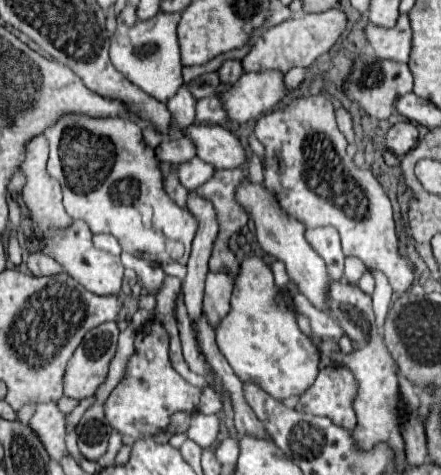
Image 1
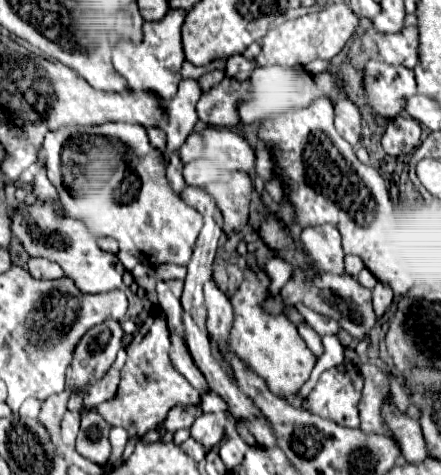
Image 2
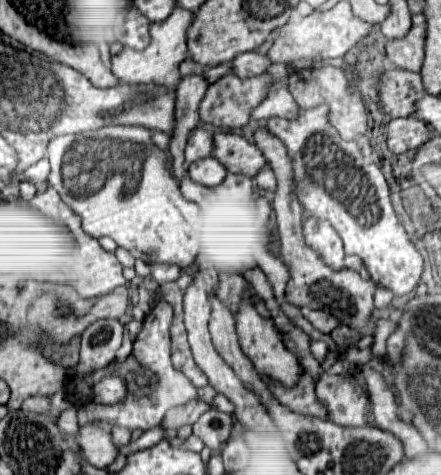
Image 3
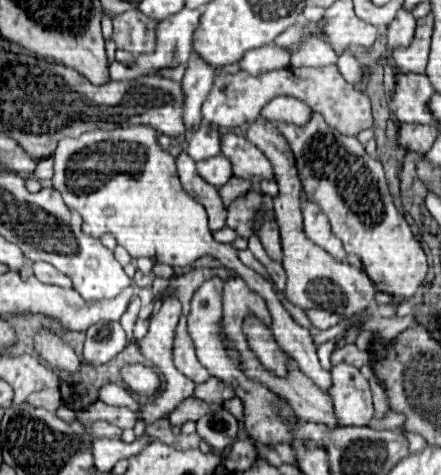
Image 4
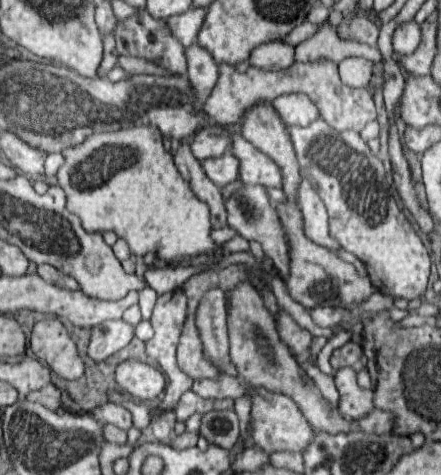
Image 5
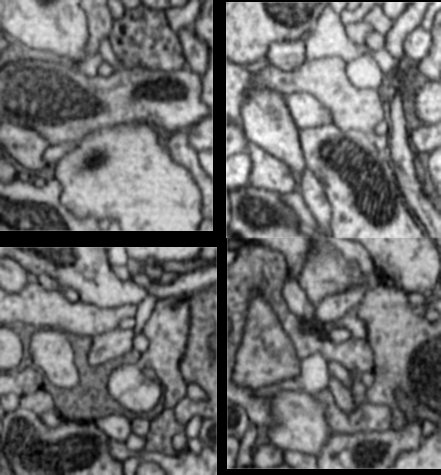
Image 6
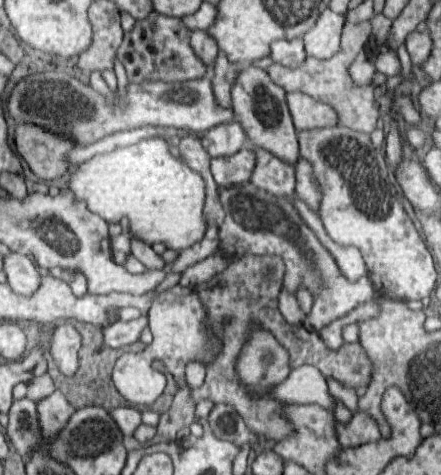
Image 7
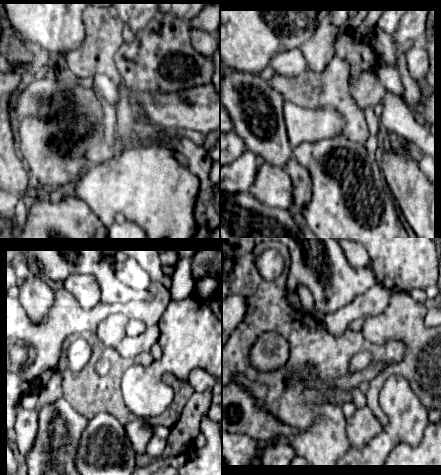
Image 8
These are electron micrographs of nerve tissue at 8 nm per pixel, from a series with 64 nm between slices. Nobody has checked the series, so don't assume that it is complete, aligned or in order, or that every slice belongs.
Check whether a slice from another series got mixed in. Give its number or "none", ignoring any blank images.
none

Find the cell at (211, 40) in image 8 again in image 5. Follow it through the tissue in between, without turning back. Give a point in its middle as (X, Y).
(202, 72)

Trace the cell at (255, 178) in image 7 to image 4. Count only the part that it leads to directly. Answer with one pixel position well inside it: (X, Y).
(249, 163)

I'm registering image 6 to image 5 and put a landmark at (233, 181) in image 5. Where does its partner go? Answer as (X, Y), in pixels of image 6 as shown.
(238, 182)

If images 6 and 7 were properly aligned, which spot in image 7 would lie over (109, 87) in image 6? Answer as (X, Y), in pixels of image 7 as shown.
(117, 94)

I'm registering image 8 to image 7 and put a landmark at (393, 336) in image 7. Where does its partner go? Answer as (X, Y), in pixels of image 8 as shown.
(395, 326)

